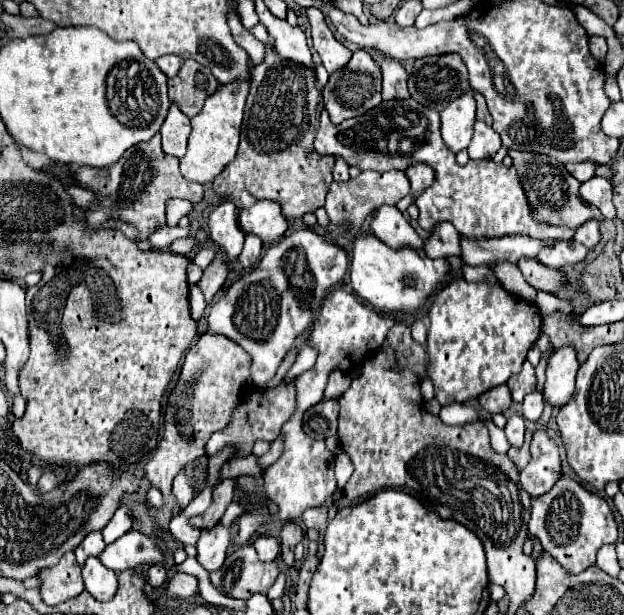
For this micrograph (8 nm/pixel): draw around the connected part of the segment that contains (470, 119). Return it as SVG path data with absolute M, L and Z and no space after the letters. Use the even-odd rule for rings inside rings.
M472 92L452 100L440 112L441 135L446 146L456 154L464 150L472 140L472 128L476 122L476 102Z

